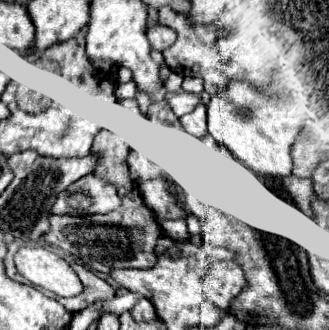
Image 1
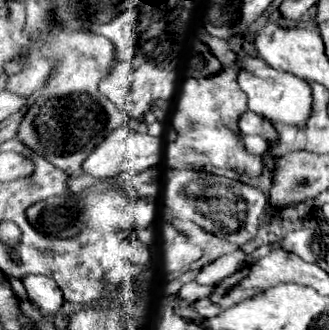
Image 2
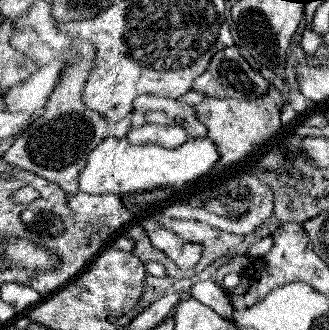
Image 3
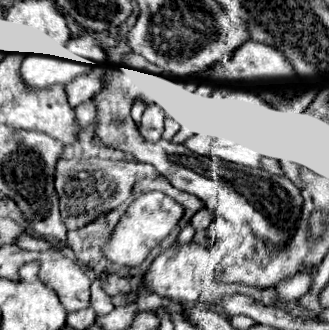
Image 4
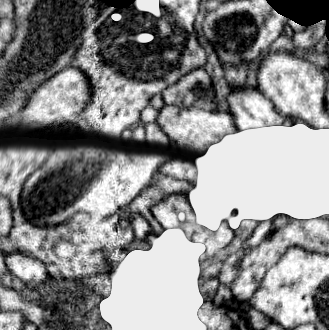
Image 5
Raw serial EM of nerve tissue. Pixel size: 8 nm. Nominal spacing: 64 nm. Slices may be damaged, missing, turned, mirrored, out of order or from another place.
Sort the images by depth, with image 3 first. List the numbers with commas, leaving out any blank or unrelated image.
3, 2, 5, 4, 1

